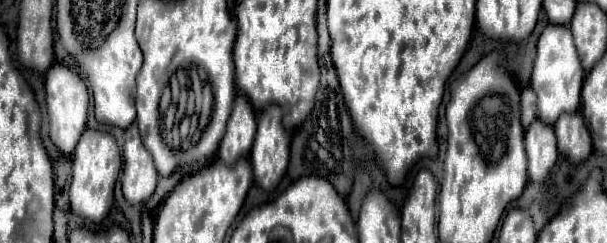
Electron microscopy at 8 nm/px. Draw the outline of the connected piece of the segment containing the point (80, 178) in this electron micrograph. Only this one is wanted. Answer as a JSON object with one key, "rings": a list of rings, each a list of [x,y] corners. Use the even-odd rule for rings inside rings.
{"rings":[[[85,129],[73,153],[73,179],[69,187],[69,211],[77,217],[101,225],[113,205],[113,191],[121,171],[121,151],[115,139],[103,131]]]}

